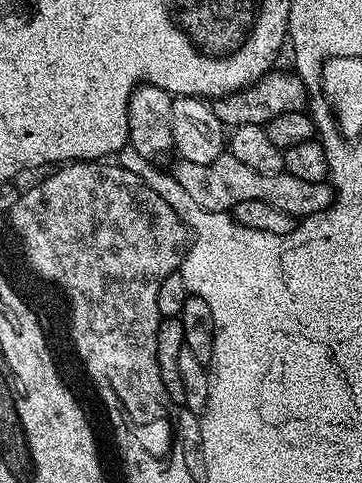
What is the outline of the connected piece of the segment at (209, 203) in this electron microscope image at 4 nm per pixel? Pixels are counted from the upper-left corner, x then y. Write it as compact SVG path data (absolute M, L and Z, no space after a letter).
M223 153L208 165L178 161L178 164L172 168L172 174L175 181L184 188L184 193L188 193L188 197L192 197L192 201L196 201L200 209L209 211L230 213L242 201L265 201L295 219L303 219L322 212L336 199L333 186L327 182L301 180L300 177L294 177L285 171L276 174L260 173L247 167L229 153Z

